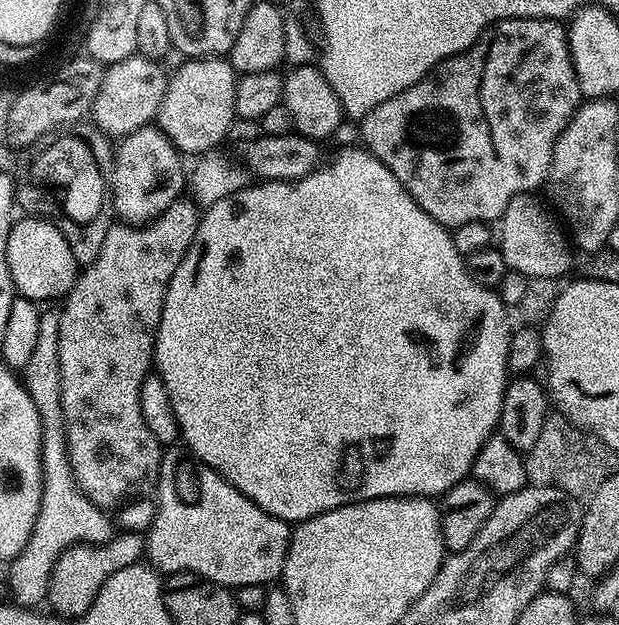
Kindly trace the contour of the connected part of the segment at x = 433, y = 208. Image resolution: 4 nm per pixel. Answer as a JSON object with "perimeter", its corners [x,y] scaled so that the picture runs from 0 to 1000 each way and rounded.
{"perimeter":[[[811,30],[808,37],[796,37],[787,48],[779,50],[758,78],[712,98],[691,120],[680,123],[680,130],[628,155],[628,162],[616,162],[616,168],[609,168],[595,184],[588,184],[583,192],[586,202],[583,229],[632,272],[641,290],[648,290],[661,315],[667,315],[667,322],[674,322],[674,328],[680,328],[680,334],[687,334],[687,341],[693,341],[693,347],[700,347],[700,354],[706,354],[714,363],[733,366],[758,354],[777,354],[793,360],[809,350],[817,330],[829,317],[863,307],[863,299],[876,301],[882,294],[893,251],[893,232],[906,211],[916,205],[916,195],[922,192],[922,186],[937,168],[932,117],[926,110],[914,42],[900,30]]]}

